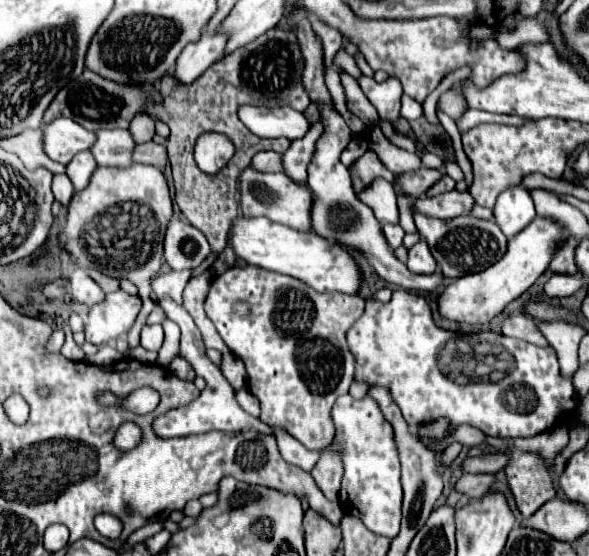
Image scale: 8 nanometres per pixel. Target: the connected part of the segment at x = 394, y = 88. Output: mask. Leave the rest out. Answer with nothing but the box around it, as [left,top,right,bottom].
[358,77,402,125]

